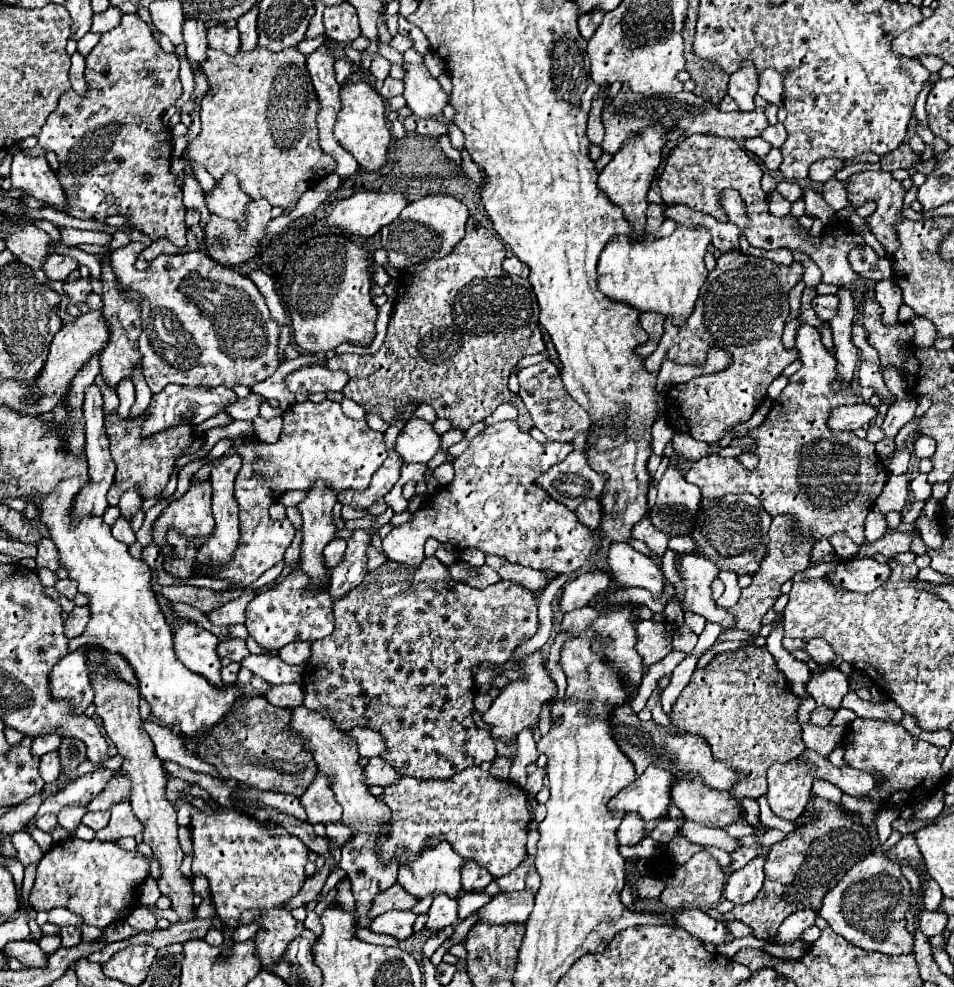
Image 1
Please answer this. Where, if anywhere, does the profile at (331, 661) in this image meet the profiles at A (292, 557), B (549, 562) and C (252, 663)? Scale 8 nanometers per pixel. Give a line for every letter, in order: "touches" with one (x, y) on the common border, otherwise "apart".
A: apart
B: touches (407, 564)
C: touches (303, 675)

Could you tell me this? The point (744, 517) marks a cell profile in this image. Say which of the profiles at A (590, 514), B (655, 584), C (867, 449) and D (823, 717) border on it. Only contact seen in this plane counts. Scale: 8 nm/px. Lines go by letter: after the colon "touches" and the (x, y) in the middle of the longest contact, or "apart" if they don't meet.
A: apart
B: apart
C: touches (759, 503)
D: apart

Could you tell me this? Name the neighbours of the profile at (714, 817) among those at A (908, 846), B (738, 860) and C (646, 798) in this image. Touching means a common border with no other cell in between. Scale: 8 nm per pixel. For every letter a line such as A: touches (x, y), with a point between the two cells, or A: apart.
A: apart
B: apart
C: touches (669, 790)

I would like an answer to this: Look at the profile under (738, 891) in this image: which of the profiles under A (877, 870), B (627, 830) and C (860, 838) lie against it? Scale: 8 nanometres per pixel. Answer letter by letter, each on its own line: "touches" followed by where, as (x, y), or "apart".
A: apart
B: apart
C: touches (760, 887)

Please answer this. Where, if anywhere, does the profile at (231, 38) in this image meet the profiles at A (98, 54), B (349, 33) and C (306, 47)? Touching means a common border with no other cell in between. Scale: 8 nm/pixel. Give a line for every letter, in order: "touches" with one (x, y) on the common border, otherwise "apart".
A: apart
B: apart
C: apart

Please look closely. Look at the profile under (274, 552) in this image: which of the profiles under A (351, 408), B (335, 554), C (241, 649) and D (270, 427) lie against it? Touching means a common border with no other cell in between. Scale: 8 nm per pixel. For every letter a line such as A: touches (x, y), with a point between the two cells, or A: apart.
A: touches (348, 415)
B: apart
C: apart
D: touches (278, 437)

